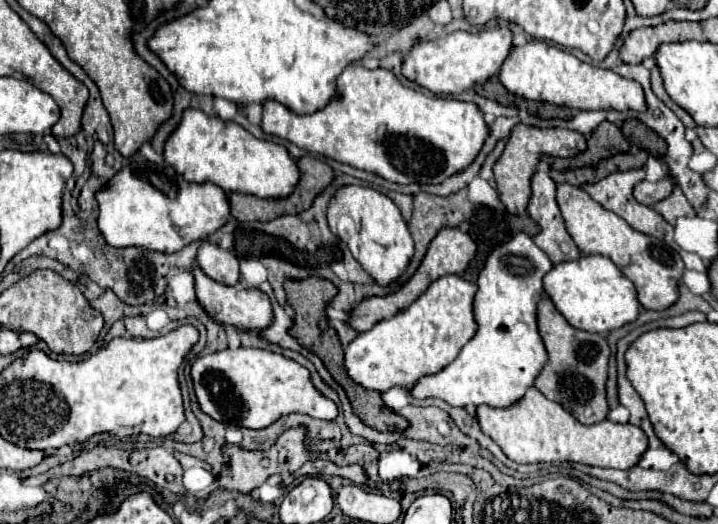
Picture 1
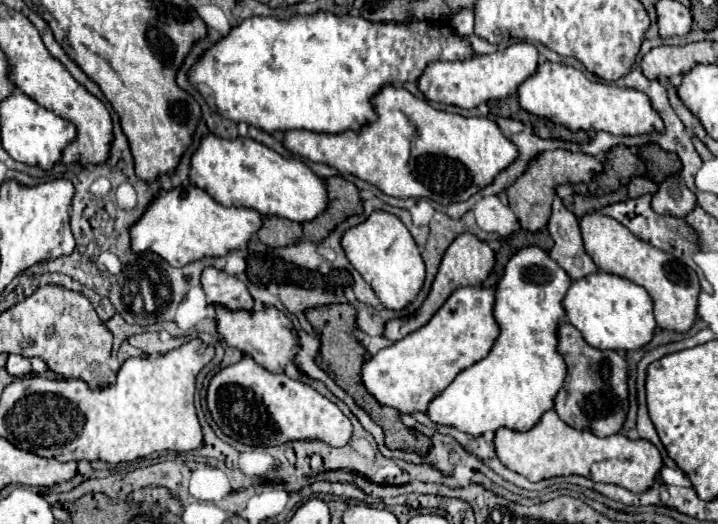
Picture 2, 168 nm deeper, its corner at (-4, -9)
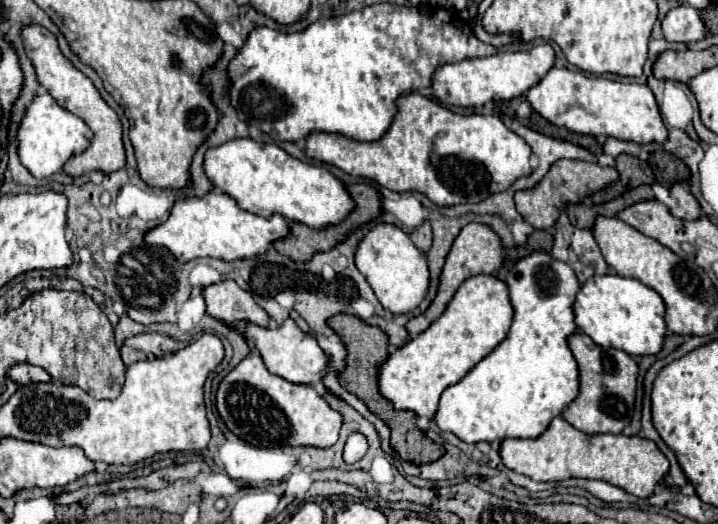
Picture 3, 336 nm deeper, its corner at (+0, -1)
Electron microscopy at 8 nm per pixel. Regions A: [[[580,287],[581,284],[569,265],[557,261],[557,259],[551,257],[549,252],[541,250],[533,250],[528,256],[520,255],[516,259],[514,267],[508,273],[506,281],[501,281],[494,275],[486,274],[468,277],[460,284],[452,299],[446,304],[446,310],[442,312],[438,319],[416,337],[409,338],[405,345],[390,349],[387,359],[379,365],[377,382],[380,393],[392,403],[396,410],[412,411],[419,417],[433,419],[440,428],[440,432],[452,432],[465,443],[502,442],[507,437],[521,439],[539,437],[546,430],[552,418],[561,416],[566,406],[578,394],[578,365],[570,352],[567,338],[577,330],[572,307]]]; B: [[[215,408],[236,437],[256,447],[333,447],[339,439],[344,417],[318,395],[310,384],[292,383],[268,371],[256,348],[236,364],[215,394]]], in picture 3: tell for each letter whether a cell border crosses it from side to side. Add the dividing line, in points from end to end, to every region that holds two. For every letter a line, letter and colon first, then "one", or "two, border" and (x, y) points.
A: two, border (505, 281), (512, 309), (511, 324), (505, 337), (440, 394), (433, 418)
B: one

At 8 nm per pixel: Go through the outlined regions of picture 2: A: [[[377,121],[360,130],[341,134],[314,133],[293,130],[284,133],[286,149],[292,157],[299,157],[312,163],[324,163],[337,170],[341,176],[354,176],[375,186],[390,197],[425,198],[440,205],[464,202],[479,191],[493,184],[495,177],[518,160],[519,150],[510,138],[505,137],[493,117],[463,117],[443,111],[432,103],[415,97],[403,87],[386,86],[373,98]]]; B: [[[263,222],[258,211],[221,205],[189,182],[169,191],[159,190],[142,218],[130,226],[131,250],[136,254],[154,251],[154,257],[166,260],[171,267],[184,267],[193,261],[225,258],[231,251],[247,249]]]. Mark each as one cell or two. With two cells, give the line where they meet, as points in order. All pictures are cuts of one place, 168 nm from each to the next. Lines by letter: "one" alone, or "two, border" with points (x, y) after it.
A: one
B: one

